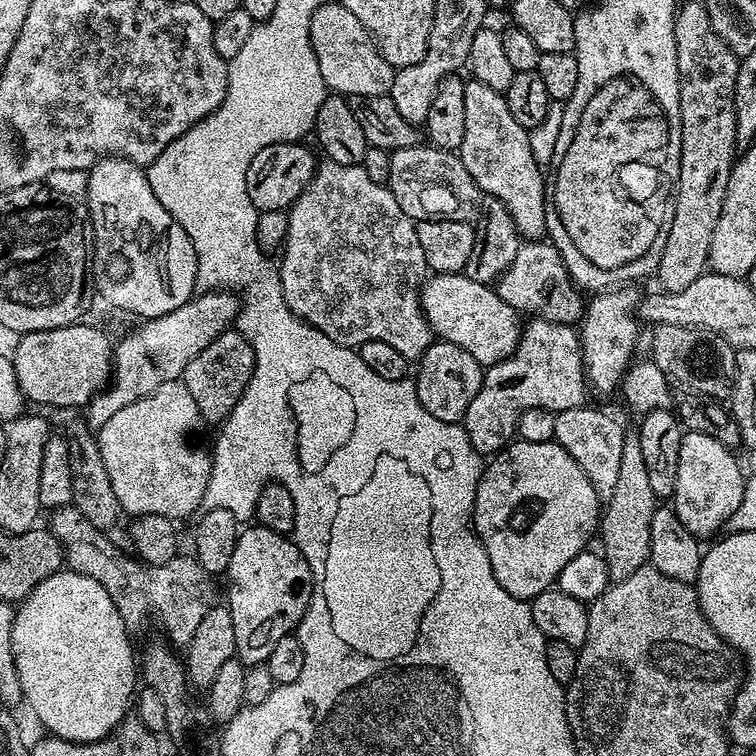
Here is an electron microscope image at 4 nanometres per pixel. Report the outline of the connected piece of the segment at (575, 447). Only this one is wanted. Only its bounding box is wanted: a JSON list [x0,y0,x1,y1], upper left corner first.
[554,406,626,501]

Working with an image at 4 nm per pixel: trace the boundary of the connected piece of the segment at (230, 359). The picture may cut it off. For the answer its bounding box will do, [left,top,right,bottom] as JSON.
[182,330,256,426]

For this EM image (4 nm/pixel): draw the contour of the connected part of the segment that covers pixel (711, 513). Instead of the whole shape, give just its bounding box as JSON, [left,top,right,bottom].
[670,430,746,538]

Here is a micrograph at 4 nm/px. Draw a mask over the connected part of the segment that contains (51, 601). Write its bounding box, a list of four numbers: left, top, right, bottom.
[14,570,138,744]

